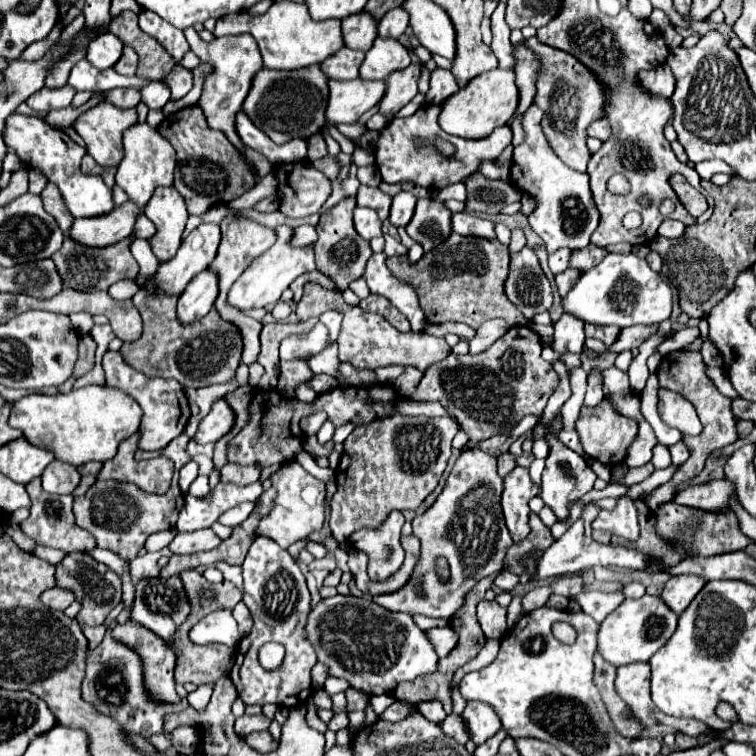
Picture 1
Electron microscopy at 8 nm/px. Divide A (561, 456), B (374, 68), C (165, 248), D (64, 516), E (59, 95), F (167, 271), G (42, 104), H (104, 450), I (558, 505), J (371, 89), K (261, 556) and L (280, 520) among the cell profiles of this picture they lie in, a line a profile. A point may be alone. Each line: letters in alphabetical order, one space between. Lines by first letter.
A I
B
C
D
E G
F
H
J
K
L

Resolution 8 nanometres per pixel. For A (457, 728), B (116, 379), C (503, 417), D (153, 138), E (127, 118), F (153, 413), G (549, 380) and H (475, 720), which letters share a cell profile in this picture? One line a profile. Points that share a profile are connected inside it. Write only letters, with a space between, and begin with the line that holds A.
A
B F
C G
D
E
H

